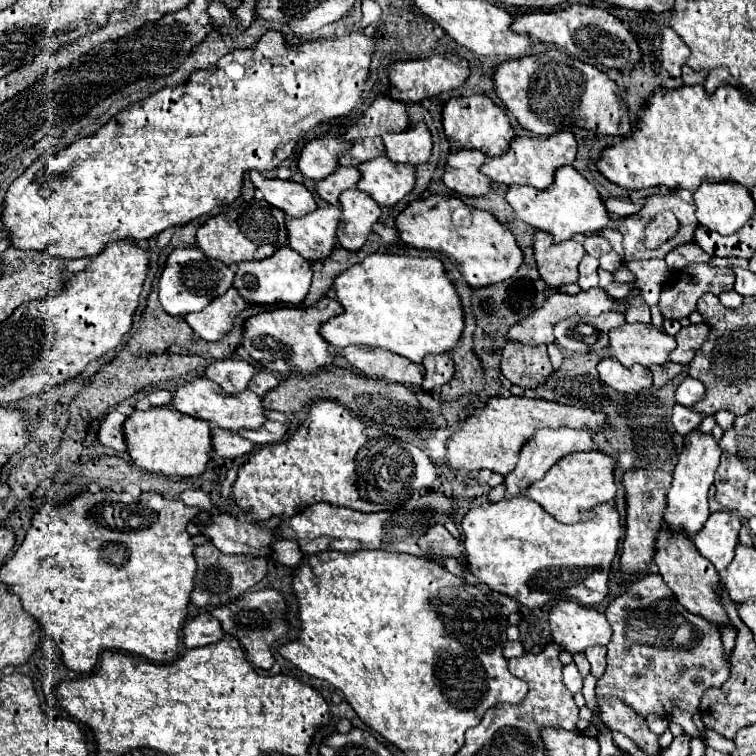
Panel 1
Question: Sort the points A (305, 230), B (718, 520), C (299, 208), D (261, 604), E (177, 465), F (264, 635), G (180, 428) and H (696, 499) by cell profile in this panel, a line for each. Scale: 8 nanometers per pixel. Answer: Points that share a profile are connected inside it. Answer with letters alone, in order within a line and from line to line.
A
B
C
D F
E G
H

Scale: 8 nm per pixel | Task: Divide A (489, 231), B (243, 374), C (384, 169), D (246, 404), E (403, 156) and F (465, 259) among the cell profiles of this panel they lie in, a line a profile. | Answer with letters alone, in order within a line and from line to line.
A F
B
C
D
E

